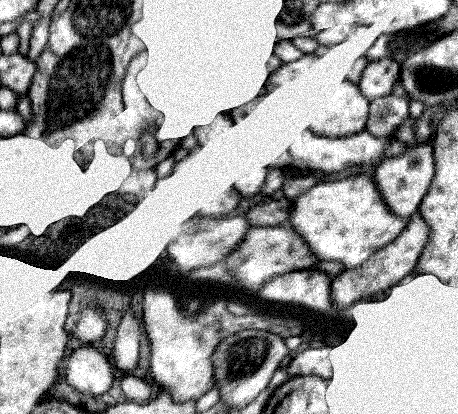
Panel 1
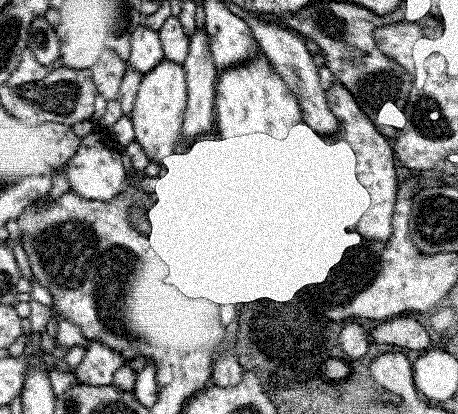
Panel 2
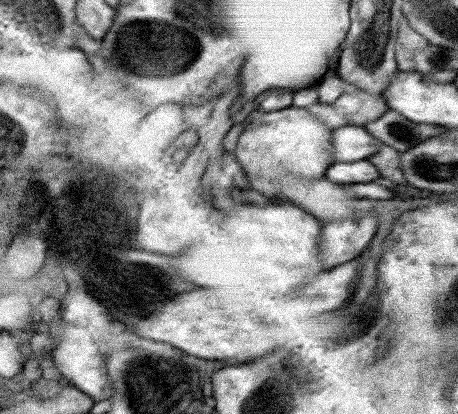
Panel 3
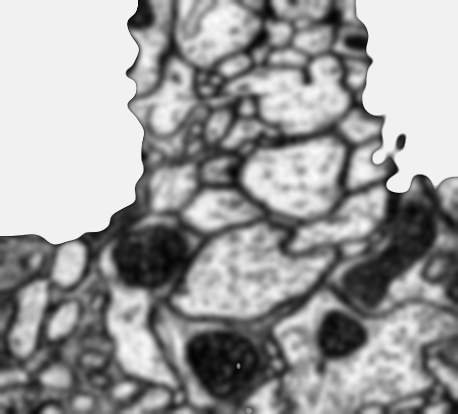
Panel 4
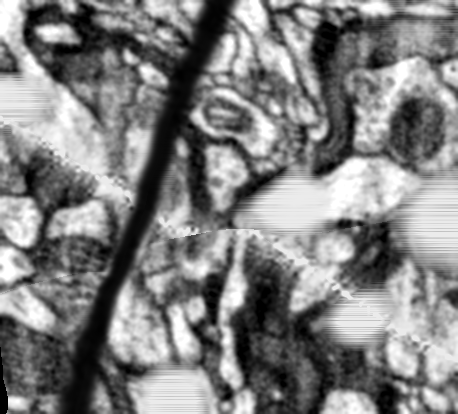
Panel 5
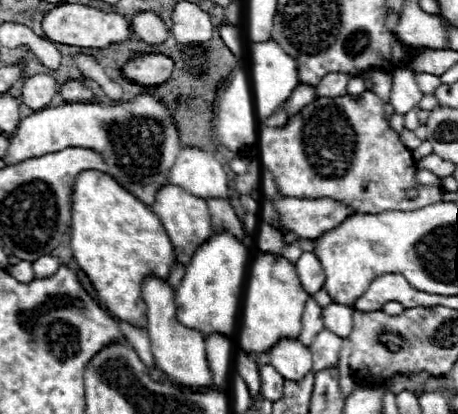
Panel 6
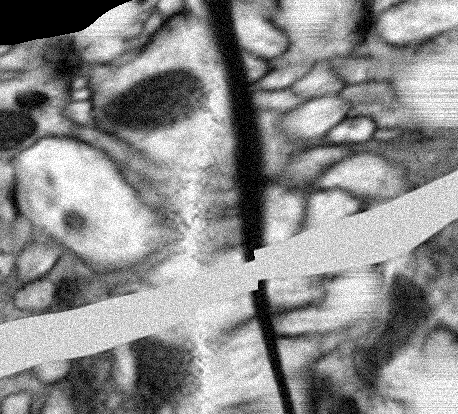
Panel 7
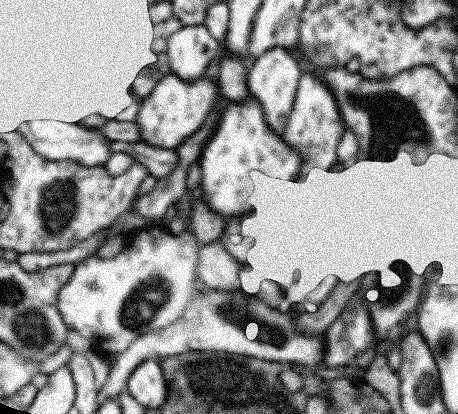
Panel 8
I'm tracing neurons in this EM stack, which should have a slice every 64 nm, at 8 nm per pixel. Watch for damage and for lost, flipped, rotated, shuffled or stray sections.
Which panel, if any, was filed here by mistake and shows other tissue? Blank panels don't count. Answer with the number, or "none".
5

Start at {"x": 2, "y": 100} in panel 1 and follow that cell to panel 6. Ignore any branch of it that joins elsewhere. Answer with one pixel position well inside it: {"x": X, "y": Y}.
{"x": 301, "y": 96}

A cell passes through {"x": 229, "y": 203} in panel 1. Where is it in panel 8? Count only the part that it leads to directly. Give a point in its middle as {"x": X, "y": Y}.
{"x": 118, "y": 130}

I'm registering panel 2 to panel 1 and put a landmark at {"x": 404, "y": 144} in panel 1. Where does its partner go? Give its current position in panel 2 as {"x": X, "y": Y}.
{"x": 196, "y": 22}

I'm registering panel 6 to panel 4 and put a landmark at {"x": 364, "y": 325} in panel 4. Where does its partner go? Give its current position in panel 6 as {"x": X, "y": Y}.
{"x": 69, "y": 363}

